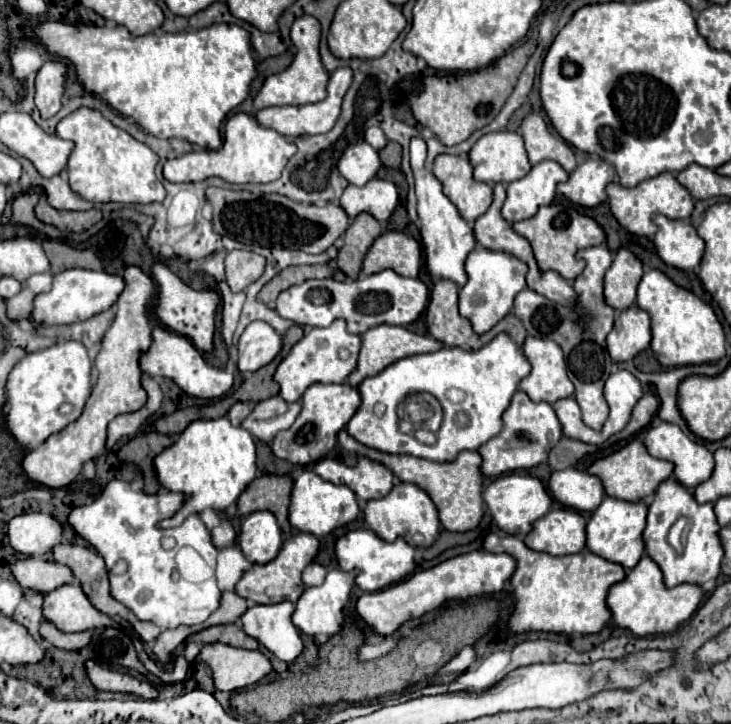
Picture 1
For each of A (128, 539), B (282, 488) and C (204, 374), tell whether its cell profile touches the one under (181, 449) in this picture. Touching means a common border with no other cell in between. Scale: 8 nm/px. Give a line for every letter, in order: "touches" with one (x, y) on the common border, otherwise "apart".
A: touches (178, 510)
B: touches (246, 486)
C: apart

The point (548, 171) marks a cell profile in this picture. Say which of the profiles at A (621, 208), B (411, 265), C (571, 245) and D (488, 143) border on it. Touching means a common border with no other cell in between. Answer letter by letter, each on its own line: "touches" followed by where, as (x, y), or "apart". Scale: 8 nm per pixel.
A: apart
B: apart
C: touches (535, 213)
D: touches (521, 177)

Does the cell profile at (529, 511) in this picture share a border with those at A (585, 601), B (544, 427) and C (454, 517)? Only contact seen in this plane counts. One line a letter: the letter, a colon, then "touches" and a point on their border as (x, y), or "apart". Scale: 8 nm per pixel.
A: touches (514, 535)
B: touches (510, 471)
C: touches (483, 500)

